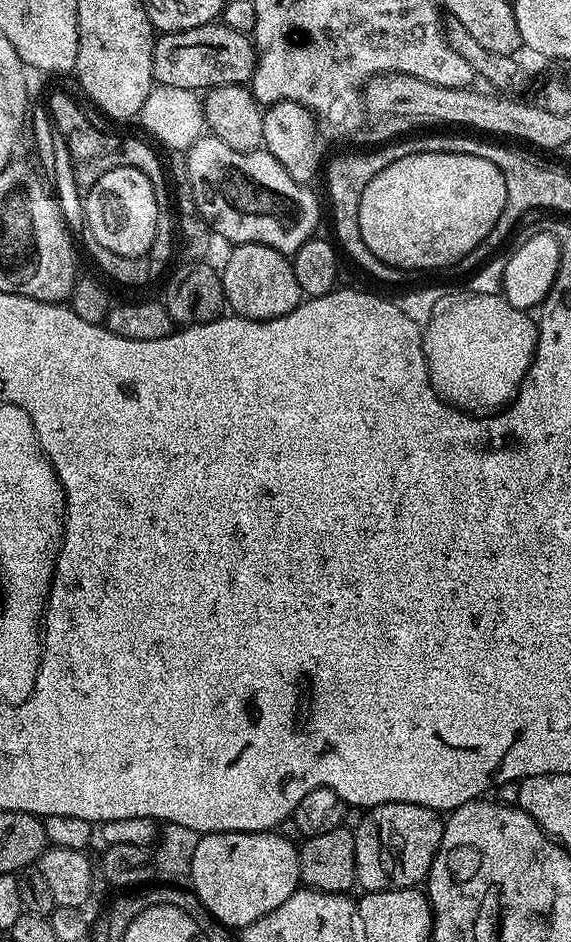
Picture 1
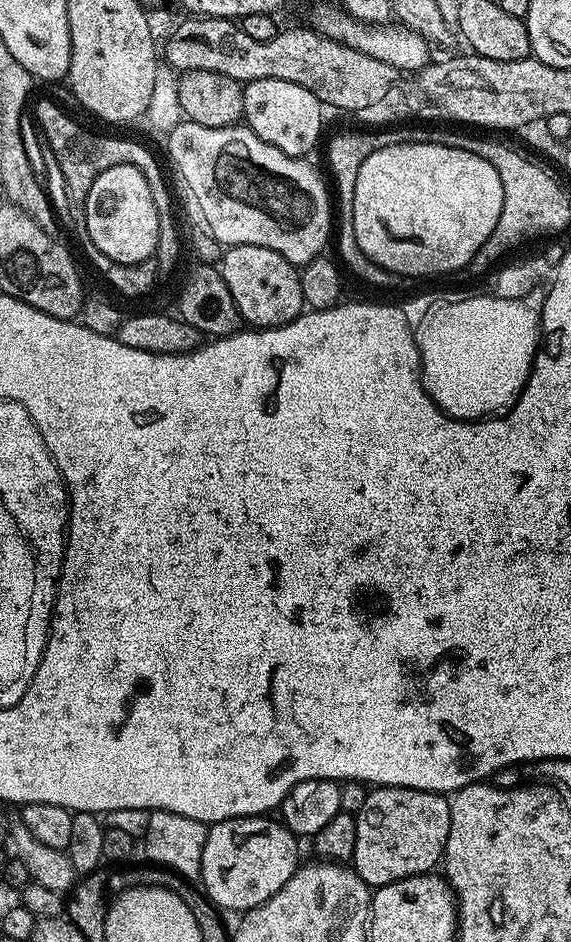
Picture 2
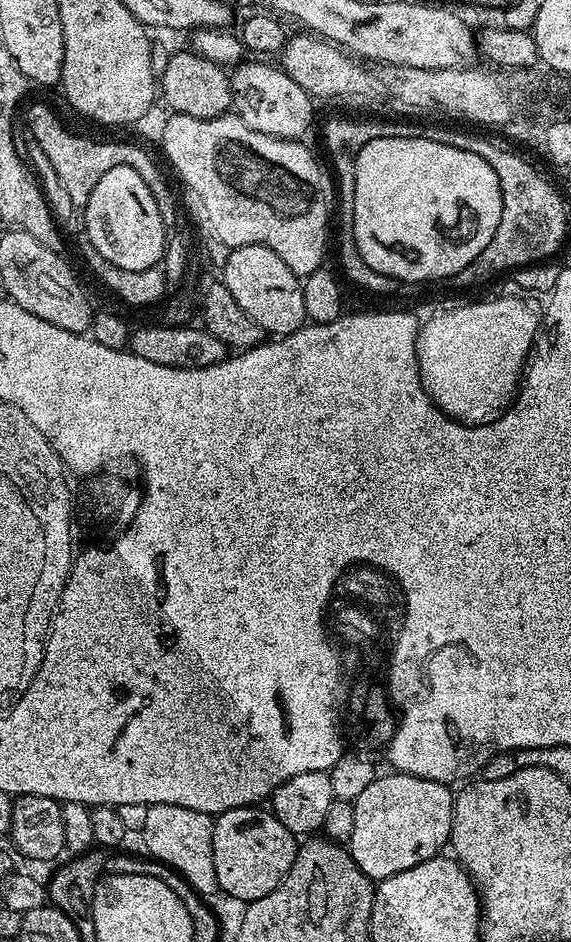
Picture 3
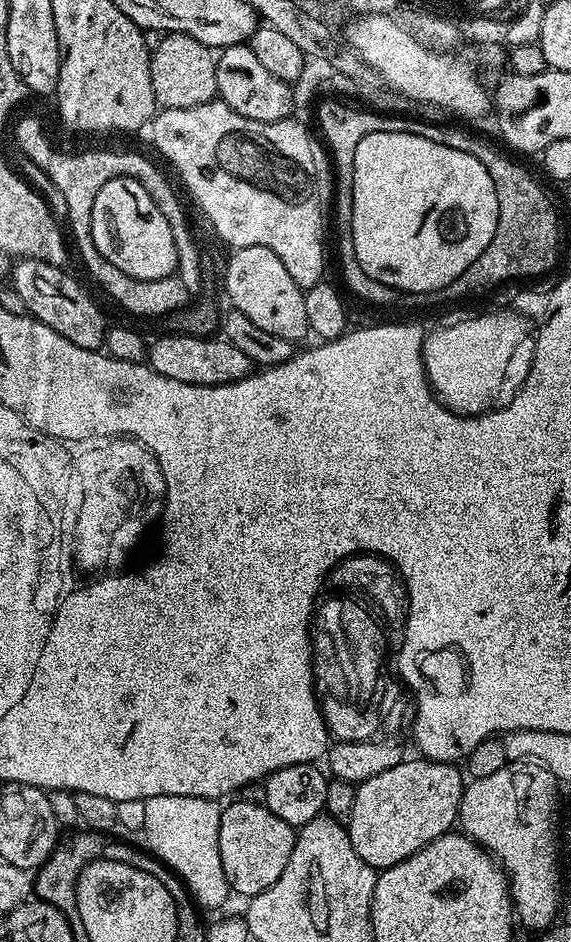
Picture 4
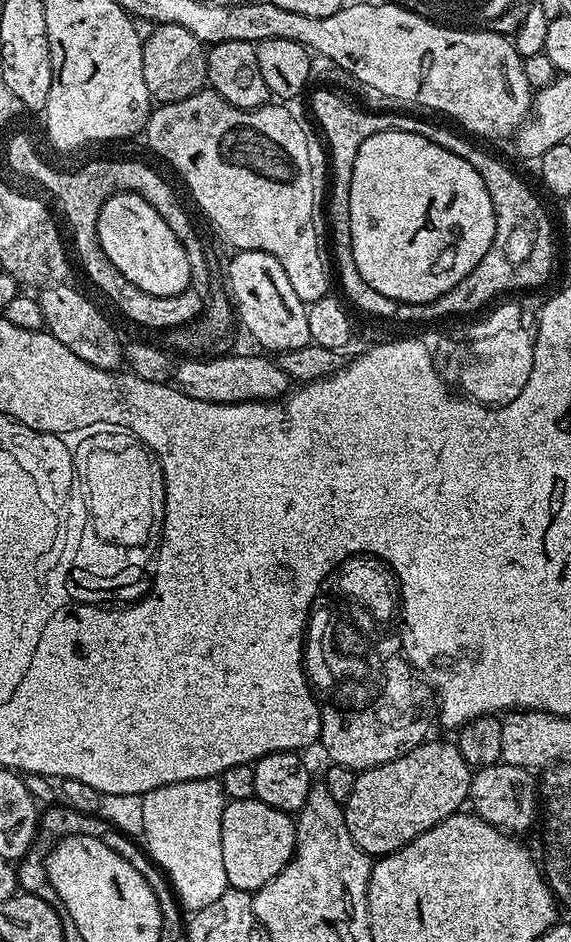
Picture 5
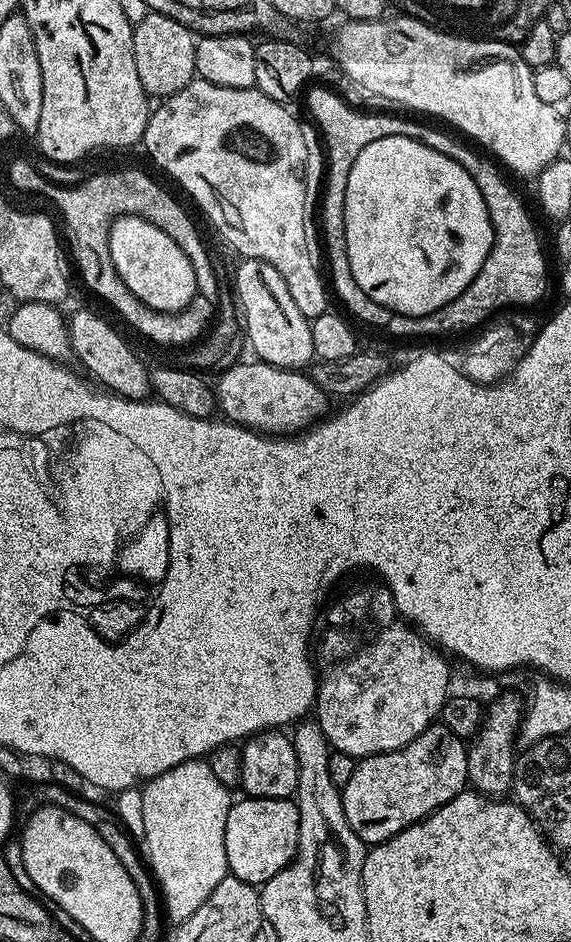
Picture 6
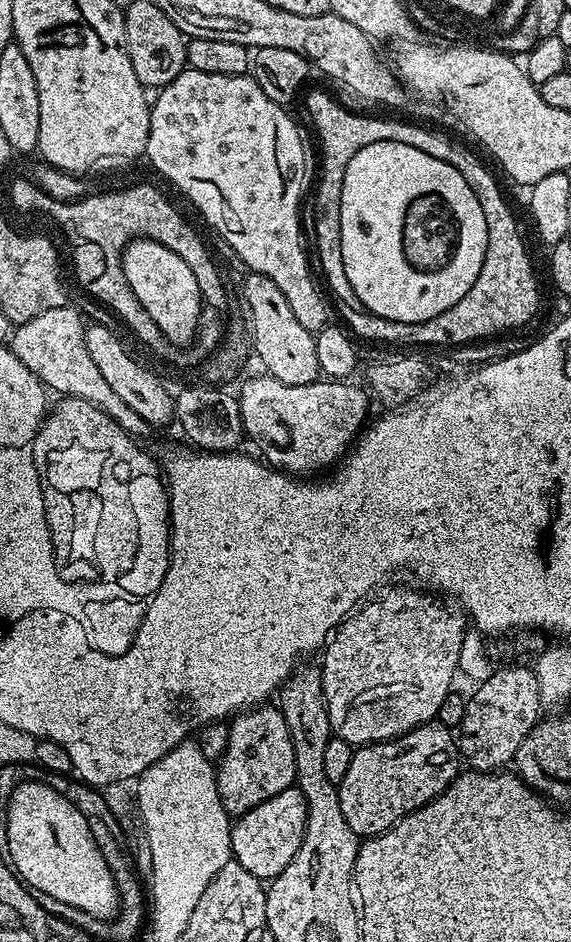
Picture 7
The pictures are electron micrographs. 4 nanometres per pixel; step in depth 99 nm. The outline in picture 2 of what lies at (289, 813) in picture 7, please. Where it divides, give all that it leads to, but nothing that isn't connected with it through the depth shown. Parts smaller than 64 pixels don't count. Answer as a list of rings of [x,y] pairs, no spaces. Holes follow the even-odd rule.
[[[243,816],[208,828],[208,837],[202,846],[199,883],[217,909],[229,908],[235,914],[243,914],[249,908],[257,908],[278,894],[296,872],[301,863],[300,852],[296,849],[297,837],[279,819],[268,819],[272,818]]]

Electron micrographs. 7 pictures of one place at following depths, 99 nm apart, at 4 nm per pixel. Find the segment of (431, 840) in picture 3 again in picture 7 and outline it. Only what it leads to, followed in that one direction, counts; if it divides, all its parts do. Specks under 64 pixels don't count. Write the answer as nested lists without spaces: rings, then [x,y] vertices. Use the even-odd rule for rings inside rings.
[[[439,722],[419,724],[414,730],[395,736],[392,740],[379,740],[377,744],[357,747],[350,758],[350,766],[346,769],[346,778],[342,778],[338,786],[342,815],[356,836],[377,836],[397,824],[406,813],[418,810],[442,794],[442,790],[446,790],[456,779],[461,768],[462,757],[458,751],[457,737],[451,727]]]

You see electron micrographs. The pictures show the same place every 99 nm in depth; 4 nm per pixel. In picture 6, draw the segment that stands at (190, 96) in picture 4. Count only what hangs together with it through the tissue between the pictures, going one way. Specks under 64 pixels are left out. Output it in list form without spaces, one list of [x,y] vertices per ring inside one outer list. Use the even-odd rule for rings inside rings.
[[[149,10],[146,18],[132,29],[134,42],[134,66],[138,66],[138,82],[152,98],[173,96],[185,88],[196,76],[194,50],[197,37],[193,29],[161,12]]]

